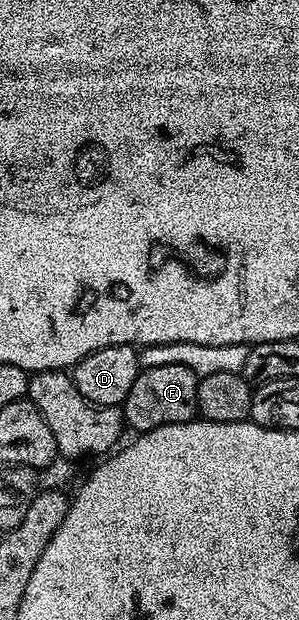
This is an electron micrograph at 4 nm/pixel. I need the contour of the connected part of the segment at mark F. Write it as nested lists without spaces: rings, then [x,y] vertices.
[[[153,366],[144,367],[139,377],[133,382],[133,390],[124,398],[121,405],[123,418],[132,433],[157,430],[157,426],[184,424],[196,419],[199,411],[198,386],[200,377],[185,366]]]

